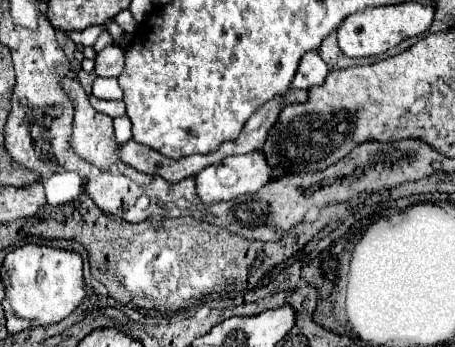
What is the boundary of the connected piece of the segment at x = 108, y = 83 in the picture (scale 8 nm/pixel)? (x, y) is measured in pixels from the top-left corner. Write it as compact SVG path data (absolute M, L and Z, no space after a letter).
M95 78L93 82L93 94L101 94L101 98L121 98L121 86L117 78Z

